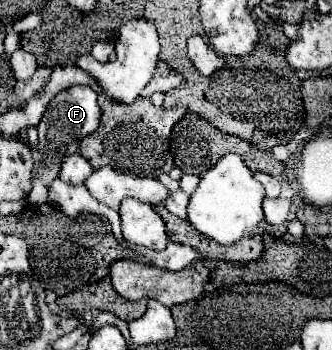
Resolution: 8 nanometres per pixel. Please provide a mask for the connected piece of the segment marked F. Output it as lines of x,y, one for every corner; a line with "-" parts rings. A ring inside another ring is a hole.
73,85
61,93
57,93
51,103
47,105
47,111
43,113
43,119
39,123
39,147
33,149
33,189
27,197
29,203
45,203
47,199
47,185
57,177
61,169
61,159
67,155
67,149
71,147
71,153
79,149
79,141
93,133
99,127
101,107
97,103
99,95
87,87
87,85

